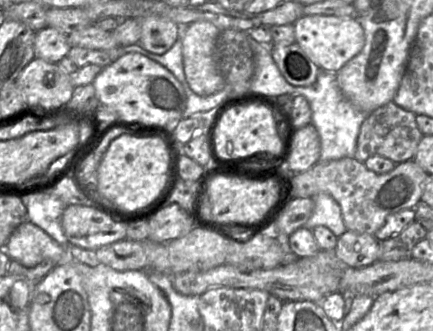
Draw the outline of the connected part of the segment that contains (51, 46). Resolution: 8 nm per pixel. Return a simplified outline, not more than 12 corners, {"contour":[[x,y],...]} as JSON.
{"contour":[[36,33],[35,58],[58,64],[71,49],[67,35]]}

